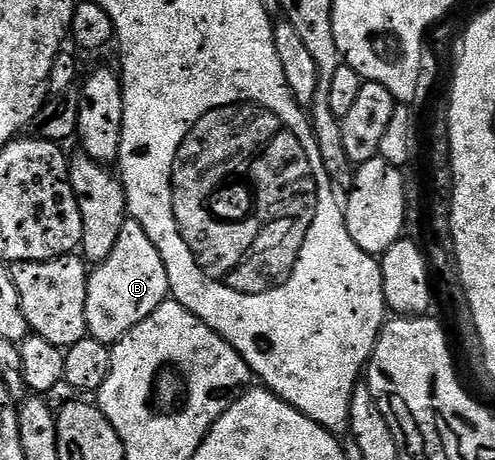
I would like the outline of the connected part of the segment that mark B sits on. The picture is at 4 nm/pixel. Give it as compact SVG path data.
M127 220L123 224L123 232L119 233L119 240L115 240L115 248L111 248L111 256L96 263L89 276L88 337L102 342L97 343L102 347L111 348L120 338L127 336L131 328L147 320L147 316L151 316L151 312L155 312L155 308L162 306L169 297L169 281L163 256L157 251L155 244L151 244L147 232L143 232L138 222Z

